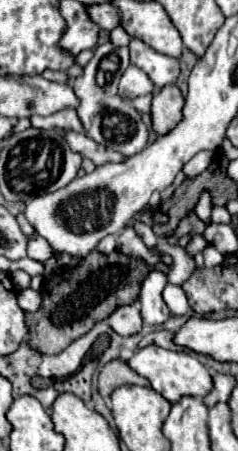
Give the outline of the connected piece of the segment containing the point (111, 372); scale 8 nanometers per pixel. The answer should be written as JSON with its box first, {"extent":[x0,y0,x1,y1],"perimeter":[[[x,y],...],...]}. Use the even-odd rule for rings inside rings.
{"extent":[99,360,149,398],"perimeter":[[[111,360],[103,366],[99,372],[99,392],[103,398],[107,398],[115,388],[123,384],[139,384],[139,386],[149,386],[149,382],[139,376],[131,366],[123,360]]]}

